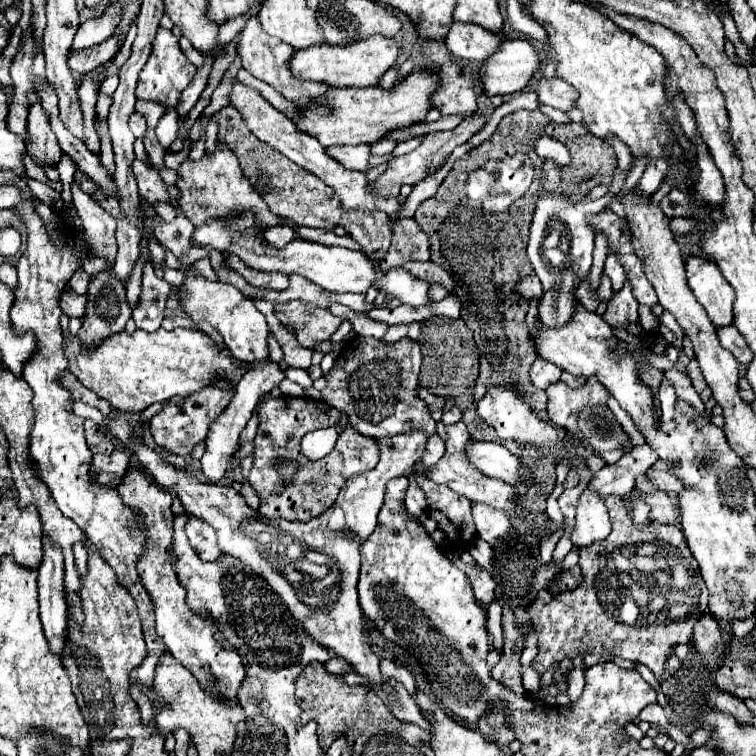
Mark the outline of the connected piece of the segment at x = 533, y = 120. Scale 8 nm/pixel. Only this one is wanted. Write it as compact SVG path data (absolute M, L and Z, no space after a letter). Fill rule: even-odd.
M517 110L517 112L513 112L513 114L509 114L509 116L505 116L505 118L503 118L503 120L499 122L499 126L495 128L495 132L491 134L491 138L489 138L489 140L485 140L485 142L483 142L481 146L477 146L477 148L473 148L473 150L471 150L471 152L467 152L467 154L465 154L465 156L463 156L461 160L457 160L457 162L455 162L455 166L453 166L453 170L451 170L451 172L447 174L447 178L445 178L445 180L443 180L443 184L439 186L439 190L437 190L437 194L435 194L433 198L427 198L425 202L421 202L421 204L419 204L419 208L415 210L415 216L413 216L413 218L415 218L415 222L417 222L417 224L419 224L419 226L421 226L423 230L425 230L425 234L429 236L429 242L431 242L431 248L429 248L429 252L431 252L431 260L433 260L435 264L441 264L441 266L443 266L443 268L445 268L445 270L447 270L447 272L451 274L451 278L455 278L455 290L453 290L453 294L455 294L455 296L457 296L457 298L461 300L461 306L463 306L463 310L461 310L461 318L463 318L463 322L467 324L467 328L469 328L469 330L473 332L473 338L475 338L475 344L477 344L477 348L479 348L479 354L481 354L481 372L479 372L479 378L477 378L477 386L475 386L475 400L479 400L479 398L481 398L481 396L485 394L485 390L487 390L487 386L489 386L491 382L515 382L515 386L519 386L519 392L523 392L523 394L527 396L527 400L531 402L531 406L533 406L533 410L535 410L535 412L537 412L537 414L541 416L541 418L547 418L547 412L545 412L545 408L547 408L547 396L545 396L545 392L541 392L539 388L535 388L535 386L531 386L531 380L529 380L529 370L531 370L531 364L533 364L533 362L535 362L535 358L537 358L537 354L535 354L535 348L531 346L531 338L529 338L529 330L527 330L527 324L525 324L525 314L527 314L527 310L529 310L529 300L527 300L527 298L523 298L523 296L519 296L519 294L515 292L515 286L519 284L519 280L521 280L521 278L525 278L525 276L531 276L531 274L533 274L533 268L531 268L531 262L529 262L529 258L527 258L527 238L529 238L529 224L531 224L531 214L533 214L533 206L535 206L535 198L537 198L537 194L539 194L539 166L543 164L543 158L539 158L539 156L537 156L537 154L533 152L533 142L535 142L535 140L539 138L539 136L551 136L551 138L555 138L555 140L559 140L559 142L565 142L565 146L567 146L567 150L571 152L571 156L573 156L573 160L571 160L571 164L569 164L569 166L565 166L565 168L563 168L563 190L567 190L567 194L571 194L571 198L575 198L575 200L583 200L583 198L585 198L585 196L587 196L587 194L589 194L589 192L591 192L591 190L593 190L595 186L599 186L599 184L611 184L611 182L613 182L613 176L615 176L615 172L617 172L617 156L615 156L615 150L613 150L613 146L611 146L611 144L607 144L605 140L601 140L601 138L595 138L595 136L593 136L593 134L591 134L591 132L589 132L589 130L585 128L585 124L575 124L575 122L571 122L571 124L557 124L557 122L553 122L553 120L549 120L549 118L547 118L547 116L545 116L545 114L541 112L541 110L535 110L535 112L529 112L529 110ZM513 160L521 160L521 166L513 166L513 170L505 170L505 168L509 166L509 162L511 162L511 164L517 164L517 162L513 162ZM485 164L487 164L489 168L493 168L493 164L497 164L497 170L495 170L495 174L493 174L493 170L487 170L487 174L485 174L485 170L481 170L481 168L485 168ZM477 170L481 170L481 172L483 172L483 174L481 174L481 176L483 176L483 182L477 182Z

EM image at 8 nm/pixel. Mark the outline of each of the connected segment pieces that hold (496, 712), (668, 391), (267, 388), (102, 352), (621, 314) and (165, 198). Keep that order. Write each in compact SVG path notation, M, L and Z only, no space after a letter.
M503 702L493 708L487 716L483 716L478 721L480 733L489 741L494 742L499 747L507 749L508 745L515 739L515 734L509 726L503 722Z
M663 378L663 384L661 384L661 388L659 388L659 400L661 400L661 408L663 408L661 418L663 418L663 420L671 420L671 418L673 418L673 408L675 408L677 396L675 396L673 386L671 386L665 378Z
M267 360L267 362L255 362L255 370L251 370L251 374L247 374L247 378L243 378L243 382L239 382L239 386L235 386L235 398L231 400L231 406L227 406L227 410L211 424L211 430L209 430L209 436L207 436L207 442L205 442L207 450L201 458L203 474L211 484L217 484L225 478L231 456L239 448L239 434L247 426L249 418L253 416L253 408L257 406L259 394L271 392L275 386L281 384L283 378L285 378L285 374L281 372L281 368L275 362Z
M159 328L155 332L135 330L133 334L121 332L107 338L91 352L85 352L75 338L67 344L65 356L69 360L69 370L81 384L109 400L111 406L121 412L143 412L147 406L169 402L173 396L189 398L217 380L237 384L251 368L251 364L235 360L227 346L219 348L211 336L193 328Z
M625 278L621 290L613 292L609 306L603 314L603 320L613 328L625 328L629 322L637 322L637 302L629 278Z
M133 160L133 174L137 180L139 196L145 198L147 202L151 202L151 204L155 204L155 202L173 204L173 202L181 200L181 190L177 186L165 184L163 178L159 176L159 172L153 168L153 164Z

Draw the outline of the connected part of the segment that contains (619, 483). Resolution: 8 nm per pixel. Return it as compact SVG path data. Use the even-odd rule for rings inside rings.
M649 444L635 446L617 464L605 466L603 470L599 470L595 478L591 478L587 488L599 492L601 498L611 496L611 494L625 496L627 492L633 490L637 476L645 474L653 466L655 460L657 460L657 454Z

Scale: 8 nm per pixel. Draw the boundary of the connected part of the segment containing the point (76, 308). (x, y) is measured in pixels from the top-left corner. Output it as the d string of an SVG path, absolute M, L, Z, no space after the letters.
M65 288L63 290L63 298L61 298L61 310L69 318L75 316L75 318L83 320L85 318L85 310L87 310L87 294L79 296L71 288Z

